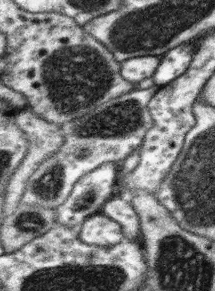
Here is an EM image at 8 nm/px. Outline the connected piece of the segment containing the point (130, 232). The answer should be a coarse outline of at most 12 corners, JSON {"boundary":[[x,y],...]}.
{"boundary":[[111,196],[99,214],[123,224],[127,240],[141,240],[139,218],[127,198]]}

